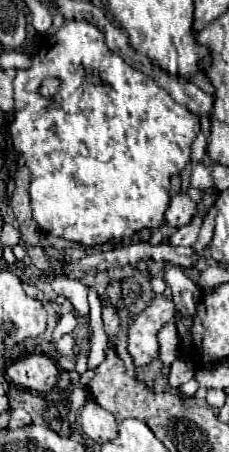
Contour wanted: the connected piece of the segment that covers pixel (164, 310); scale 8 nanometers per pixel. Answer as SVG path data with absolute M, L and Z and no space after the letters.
M155 297L145 311L129 327L129 353L137 365L145 365L159 355L157 331L169 321L175 319L173 301L167 297Z

